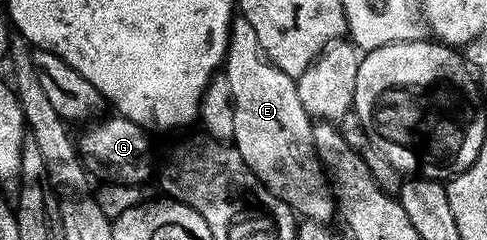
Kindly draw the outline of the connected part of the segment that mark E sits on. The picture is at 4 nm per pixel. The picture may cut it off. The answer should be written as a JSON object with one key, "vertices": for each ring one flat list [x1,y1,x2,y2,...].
{"vertices":[[237,16,232,22,232,34,228,37,228,54,224,57,222,66,223,76,228,78,230,83,230,95,234,99,234,135,232,141,235,144,237,151,242,155,244,162,254,171,254,175,259,181,264,184,265,189,269,189,275,197,280,197,286,204,291,207,301,218,310,221,331,222,334,217,334,198,329,182,326,180,326,174,316,158,316,148,312,142,312,126,313,118,308,116,306,107,302,107,302,99,298,99,298,87,296,86,296,78,286,75,286,71,278,71,278,67,274,67,274,63,268,61,268,56,262,51,262,43,258,43,258,34,254,31,254,27,250,27,250,23,246,23,246,19,242,16]]}

